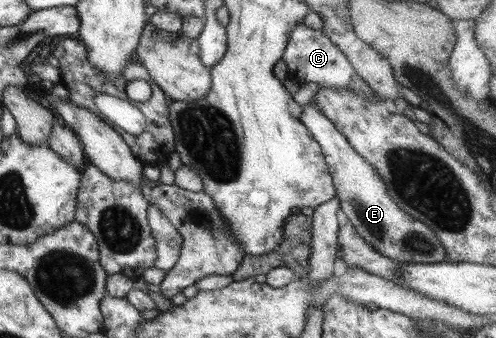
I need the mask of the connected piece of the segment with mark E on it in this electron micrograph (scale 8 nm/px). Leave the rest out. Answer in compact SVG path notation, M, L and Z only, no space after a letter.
M315 101L309 102L302 108L301 121L321 147L328 165L328 172L332 175L337 197L340 199L340 208L346 213L358 235L380 254L399 263L434 264L449 260L446 248L438 240L434 230L404 212L392 200L392 196L388 194L386 184L380 174L376 172L376 168L372 164L368 164L351 148L350 142L334 126L334 122L330 118L326 118L320 112L320 108L316 108Z

